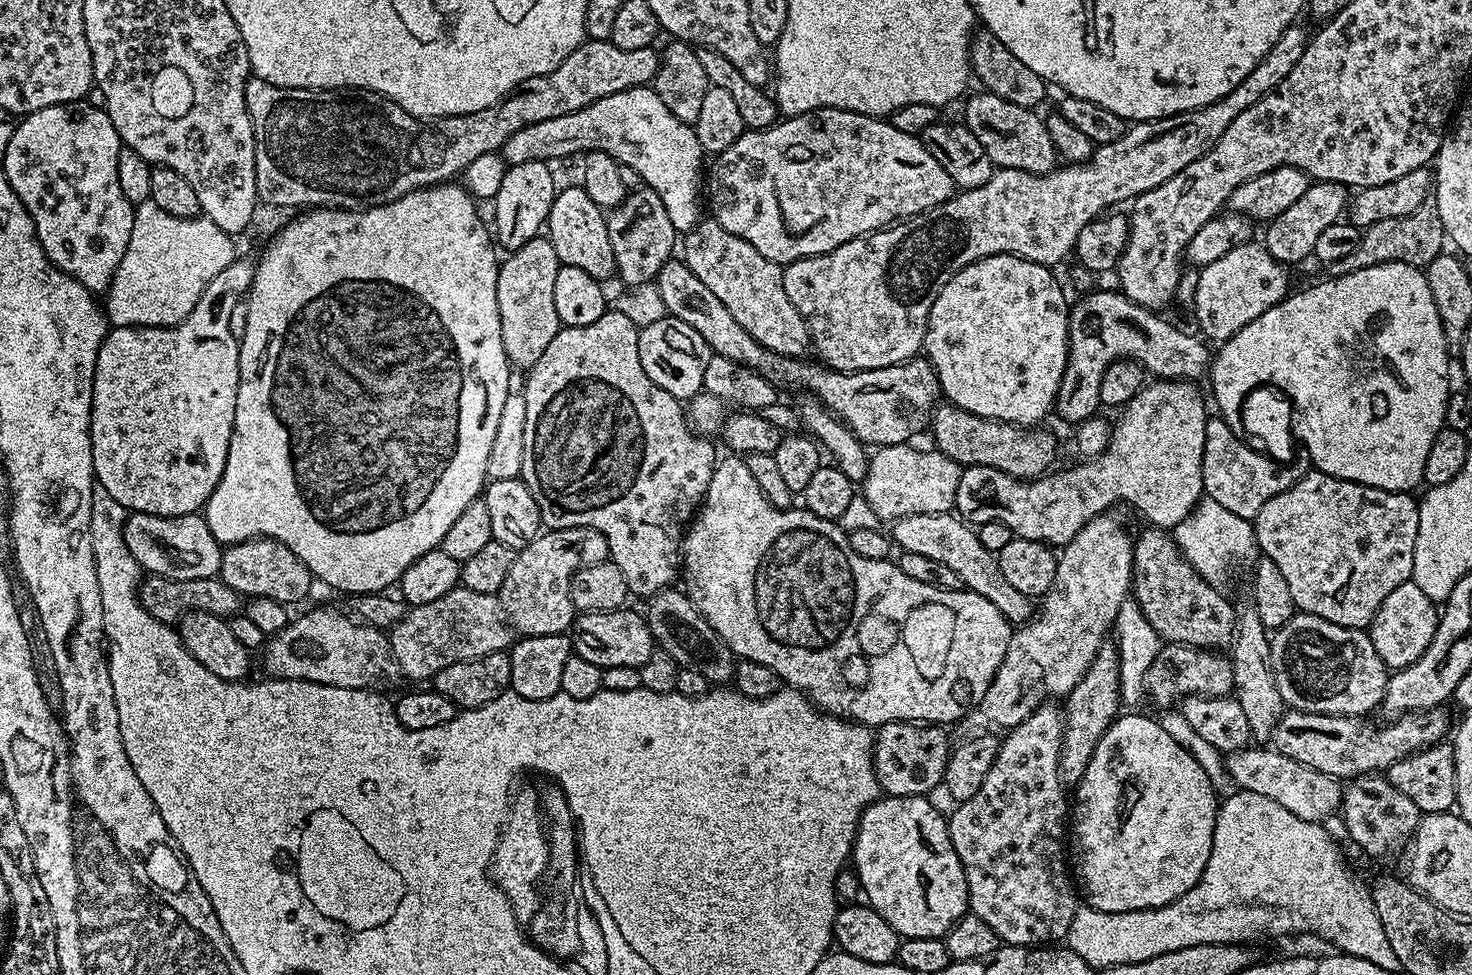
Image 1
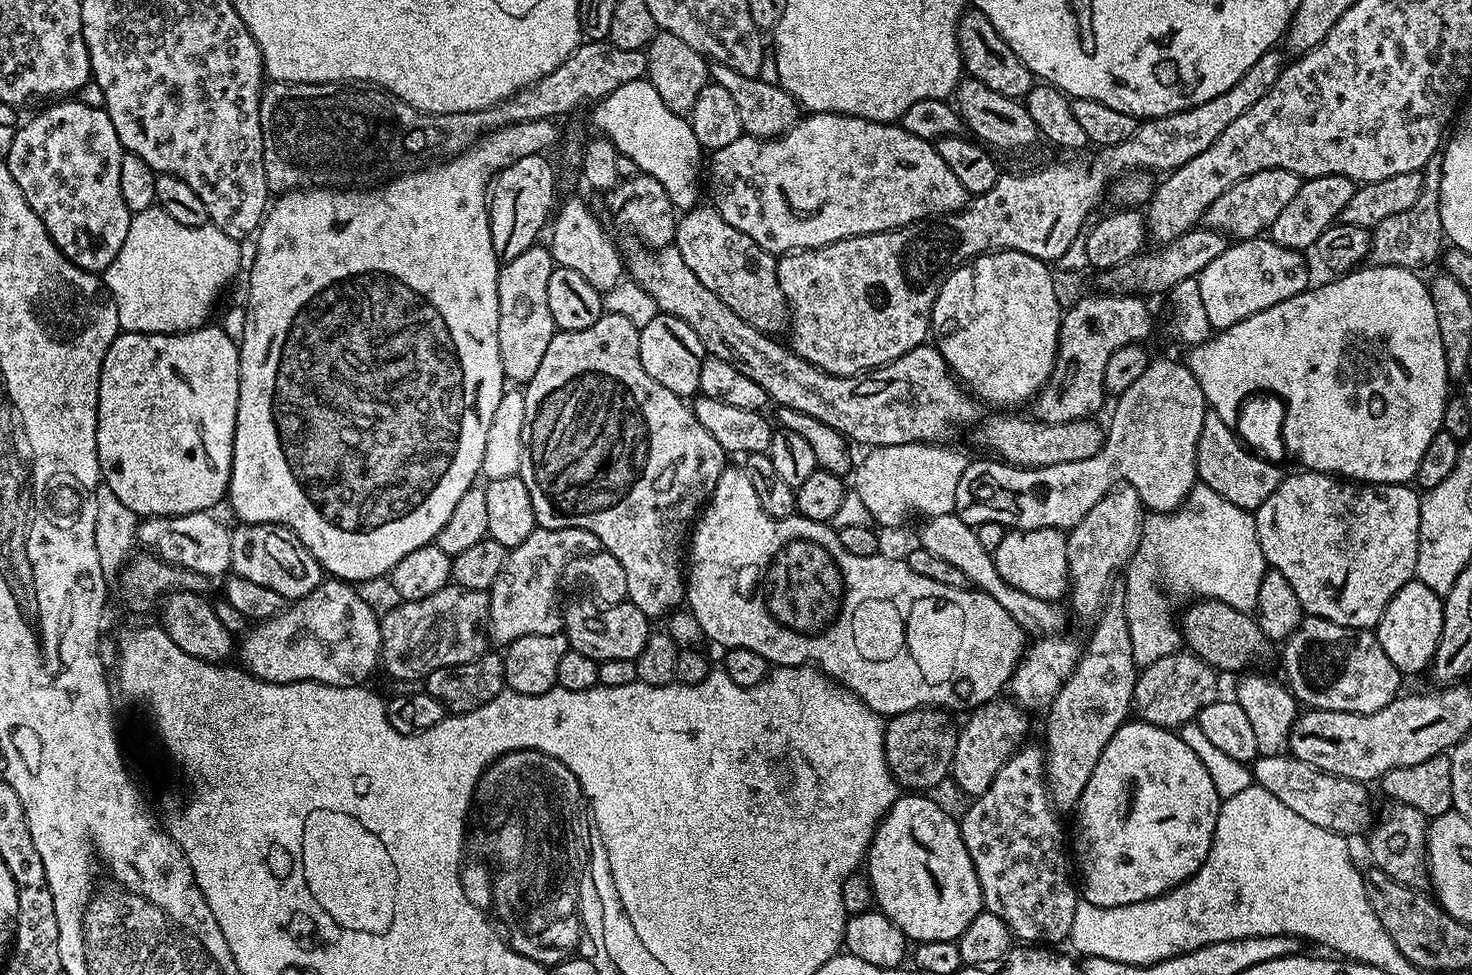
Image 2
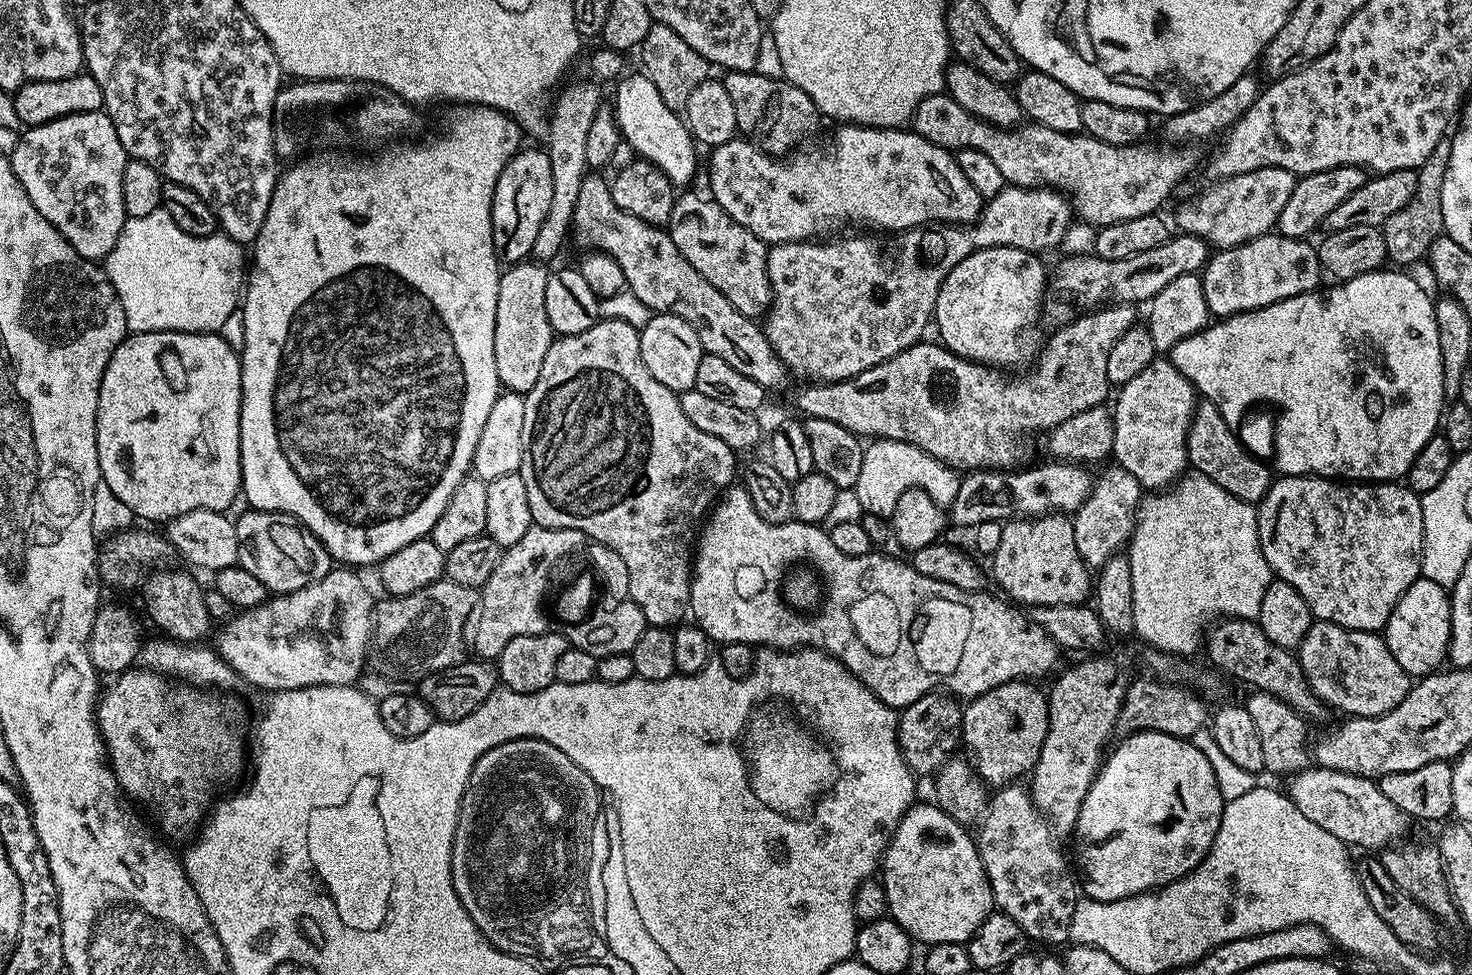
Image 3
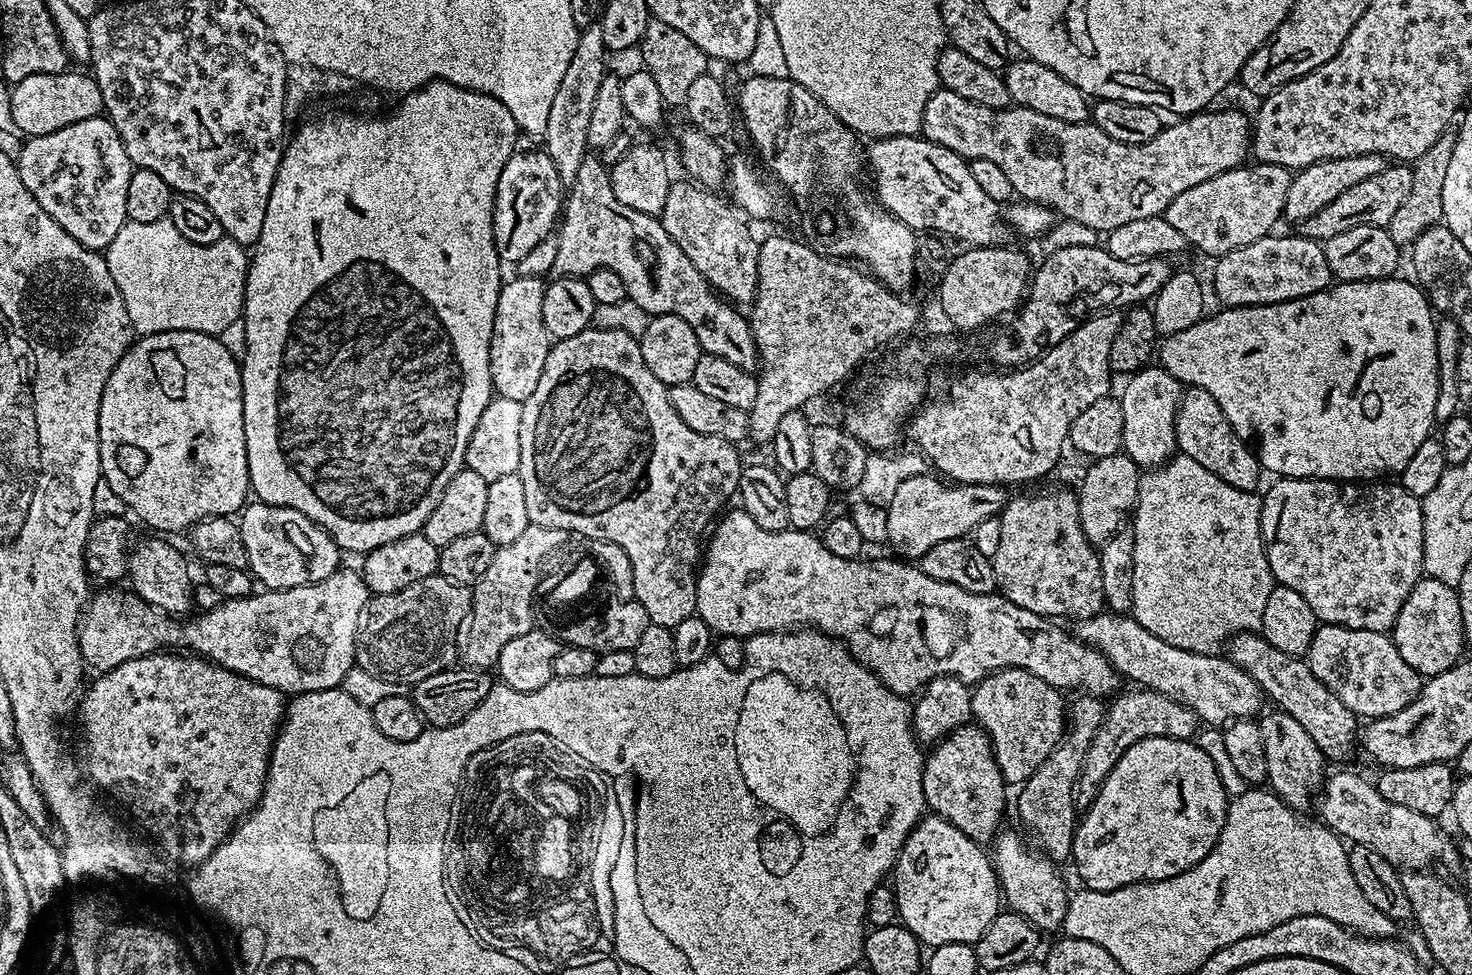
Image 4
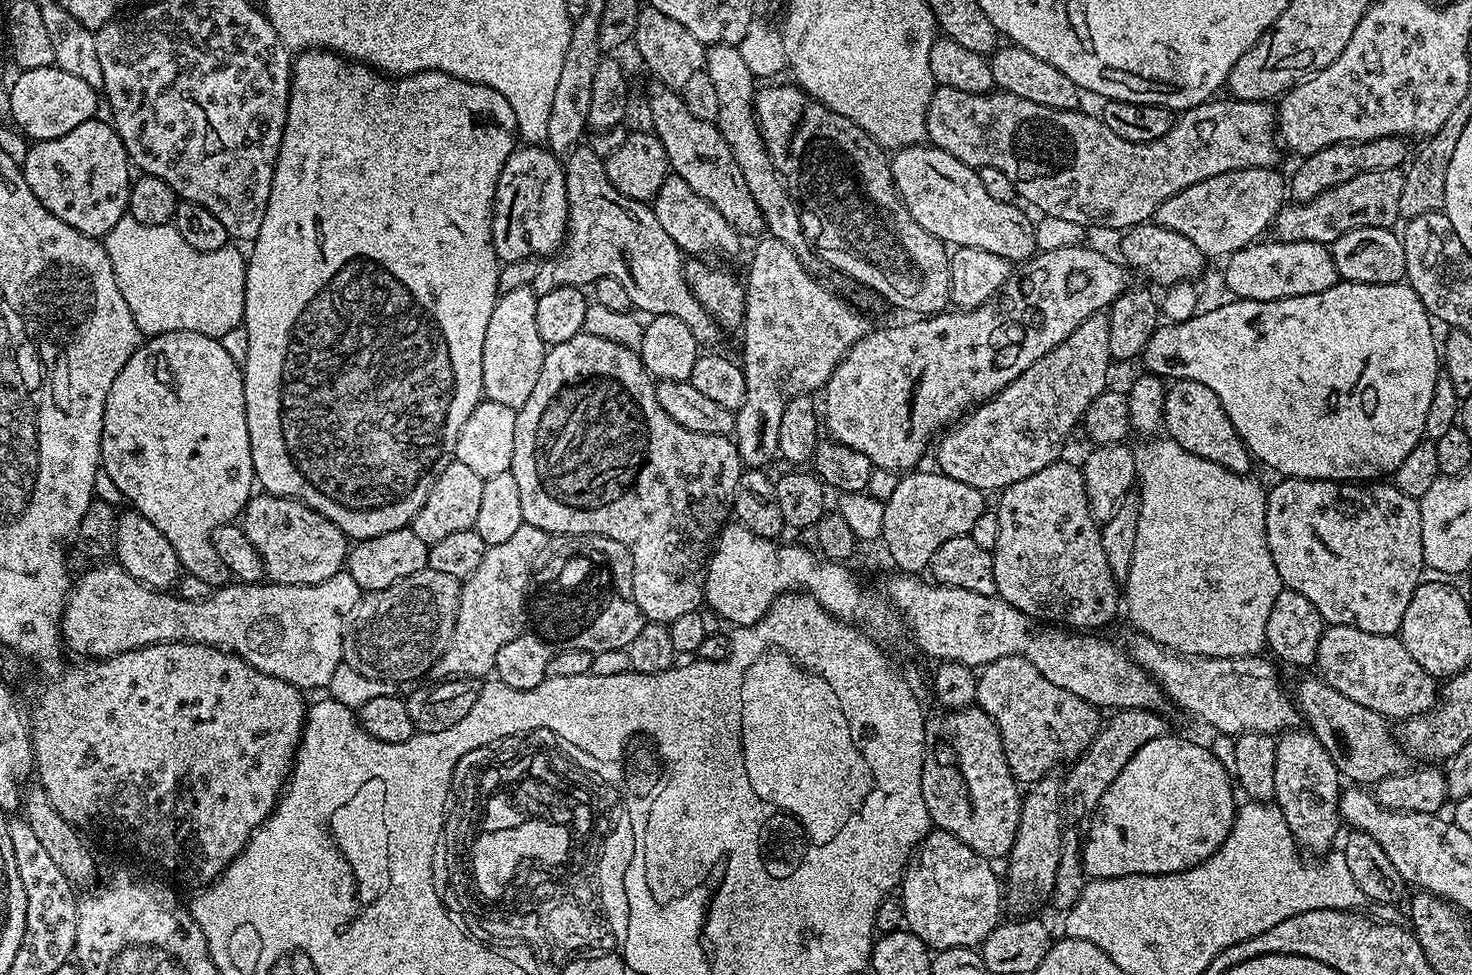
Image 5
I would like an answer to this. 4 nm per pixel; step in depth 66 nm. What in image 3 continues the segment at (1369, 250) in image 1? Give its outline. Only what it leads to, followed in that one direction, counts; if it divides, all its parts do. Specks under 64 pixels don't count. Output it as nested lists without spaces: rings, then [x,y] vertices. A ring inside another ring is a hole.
[[[1445,138],[1434,146],[1434,151],[1426,162],[1416,172],[1418,186],[1414,190],[1414,198],[1406,202],[1398,214],[1390,214],[1382,225],[1384,241],[1386,242],[1386,254],[1391,263],[1396,266],[1408,266],[1404,264],[1416,264],[1427,257],[1430,246],[1444,232],[1444,219],[1442,218],[1442,182],[1446,178],[1446,170],[1450,166],[1451,139]]]

